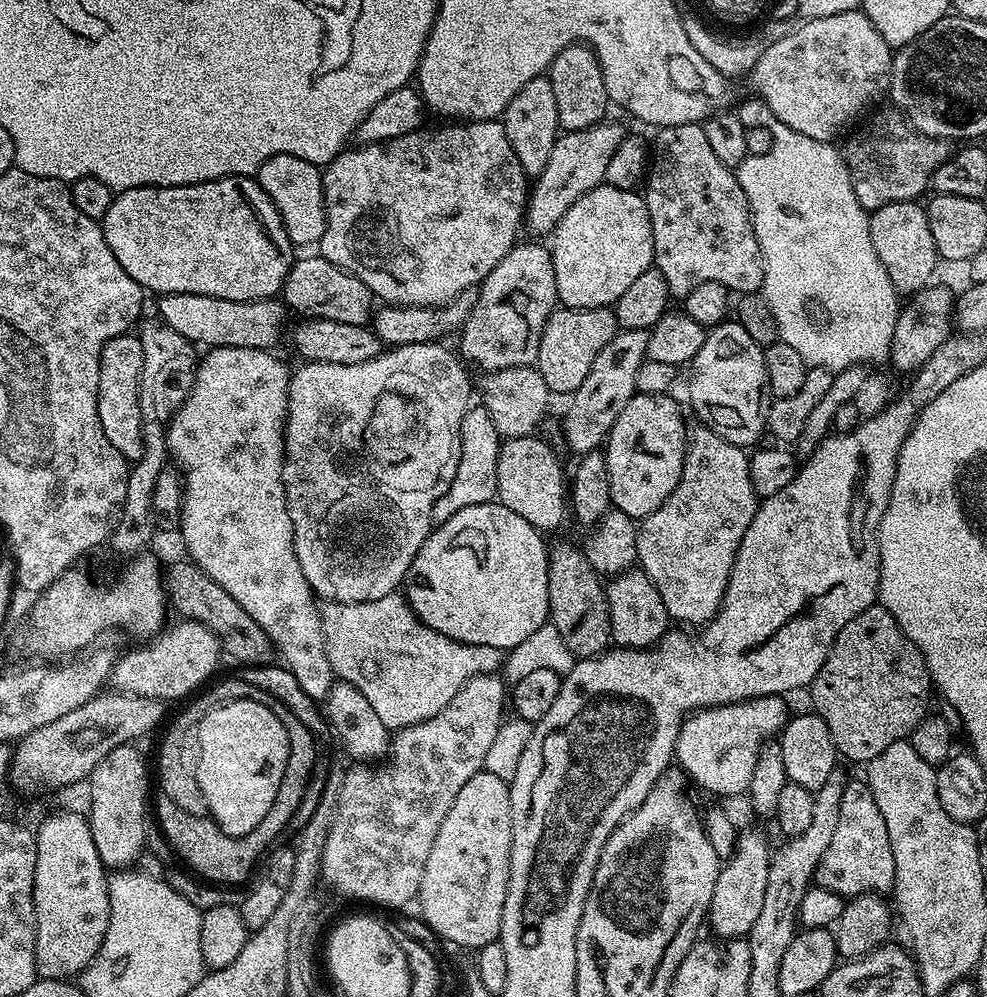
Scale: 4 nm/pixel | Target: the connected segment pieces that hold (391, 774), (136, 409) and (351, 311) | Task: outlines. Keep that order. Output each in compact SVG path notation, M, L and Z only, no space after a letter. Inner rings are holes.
M481 674L470 678L437 716L399 729L391 737L383 762L375 766L353 763L353 768L345 771L328 831L324 834L319 879L344 896L385 904L388 908L400 908L407 900L415 901L426 870L426 858L430 858L430 846L438 838L442 818L454 806L458 790L487 765L490 746L494 746L494 738L505 719L505 700L506 684L499 675Z
M125 334L118 338L110 338L102 350L100 373L98 374L98 422L102 426L102 434L110 438L110 446L118 450L118 454L129 462L142 458L144 449L144 427L140 417L140 375L142 374L142 342L139 335Z
M313 254L295 261L284 280L282 299L293 313L301 312L301 317L330 322L350 322L368 324L373 319L374 297L371 290L349 272L343 272L326 257ZM296 311L296 312L295 312Z

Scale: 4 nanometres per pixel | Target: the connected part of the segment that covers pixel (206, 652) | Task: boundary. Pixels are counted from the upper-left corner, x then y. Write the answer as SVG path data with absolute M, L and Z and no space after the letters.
M185 619L179 623L173 628L165 627L155 639L145 643L148 644L145 648L136 648L126 653L121 660L119 657L112 666L111 687L128 696L169 702L180 700L183 696L191 697L201 685L211 681L212 671L219 666L222 657L220 640L205 624Z

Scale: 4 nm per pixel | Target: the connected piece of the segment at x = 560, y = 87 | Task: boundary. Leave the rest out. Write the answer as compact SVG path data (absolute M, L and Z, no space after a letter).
M577 42L566 46L554 58L546 75L552 81L554 102L558 102L558 122L564 132L581 132L605 119L610 108L608 91L600 60L589 45Z

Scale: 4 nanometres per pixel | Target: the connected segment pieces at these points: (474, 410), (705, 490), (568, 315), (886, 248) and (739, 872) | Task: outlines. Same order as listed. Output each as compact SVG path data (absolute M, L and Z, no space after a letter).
M469 407L468 413L462 418L460 437L462 454L458 462L458 474L454 474L454 482L450 482L446 494L442 494L438 502L434 502L433 525L445 524L450 517L458 514L458 510L466 510L466 506L487 504L496 496L496 471L502 437L484 407Z
M696 426L686 436L682 478L678 486L674 486L670 498L666 498L658 510L639 521L636 533L639 567L650 578L650 582L654 582L658 594L662 594L662 602L673 621L699 625L715 616L724 600L736 551L758 507L758 497L750 482L749 459L749 453L741 445L722 438L713 428Z
M557 307L550 314L542 330L540 349L536 355L535 367L542 374L549 393L565 392L571 394L582 386L594 358L602 351L602 346L615 338L618 331L616 314L611 307L607 308L565 308Z
M914 200L890 202L875 209L869 215L868 221L870 242L874 242L874 254L878 254L878 262L886 266L886 274L890 274L890 282L894 282L897 293L911 294L929 287L933 283L932 275L936 272L938 257L934 234L930 234L927 211Z
M748 828L736 837L736 849L730 859L723 861L714 882L714 898L708 907L707 923L719 939L741 939L758 919L762 911L762 897L766 895L766 874L770 874L768 840L756 828Z

